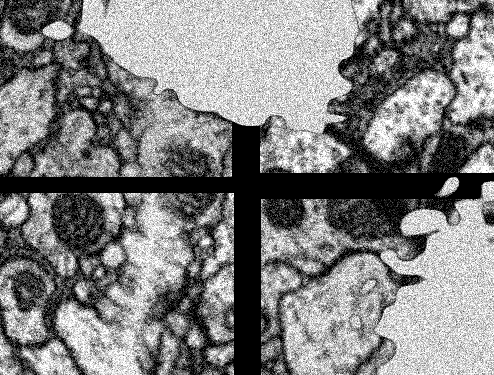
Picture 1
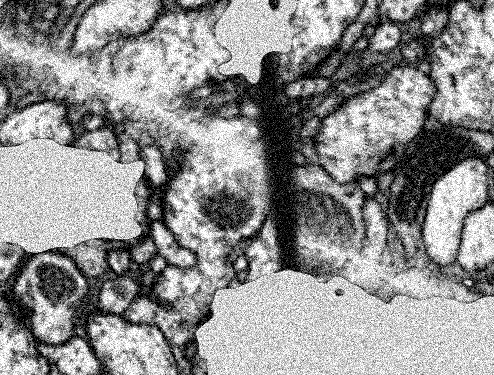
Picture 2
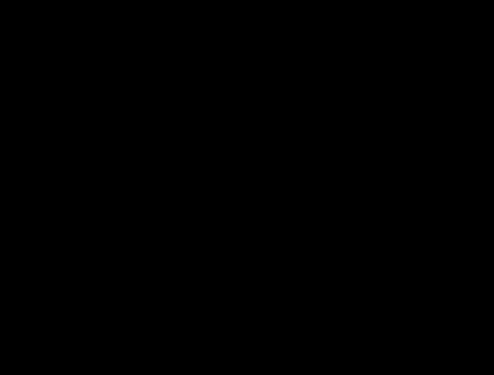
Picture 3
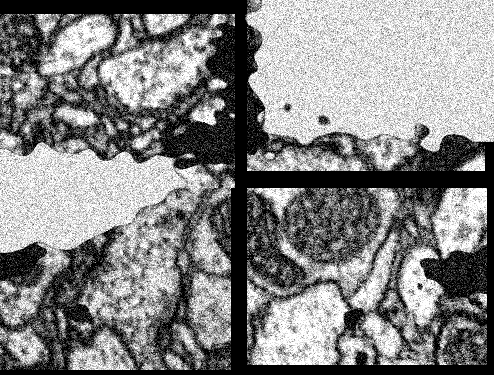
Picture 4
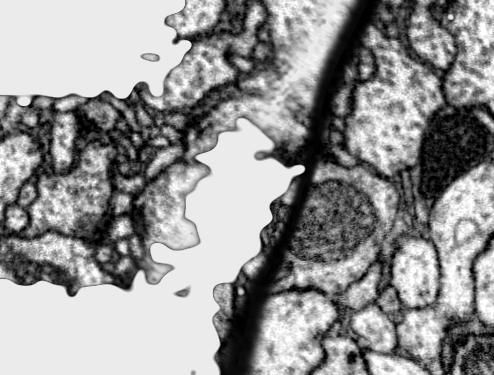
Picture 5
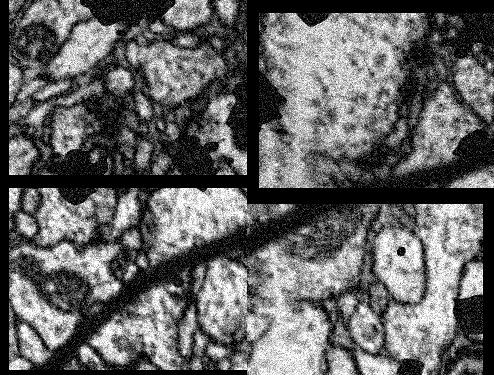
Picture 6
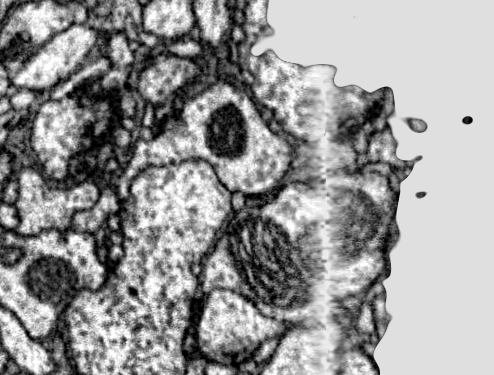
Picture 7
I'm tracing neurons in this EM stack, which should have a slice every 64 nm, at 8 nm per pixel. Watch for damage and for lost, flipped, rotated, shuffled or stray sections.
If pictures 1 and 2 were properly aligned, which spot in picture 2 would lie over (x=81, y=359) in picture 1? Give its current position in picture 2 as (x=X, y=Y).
(x=110, y=359)

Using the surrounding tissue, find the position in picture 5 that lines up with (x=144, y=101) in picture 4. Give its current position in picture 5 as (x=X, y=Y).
(x=170, y=99)

